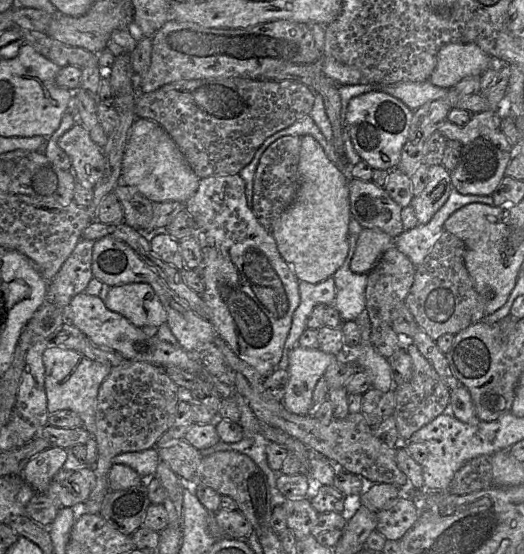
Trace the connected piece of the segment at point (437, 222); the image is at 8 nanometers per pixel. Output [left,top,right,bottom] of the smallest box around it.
[394,189,493,267]

